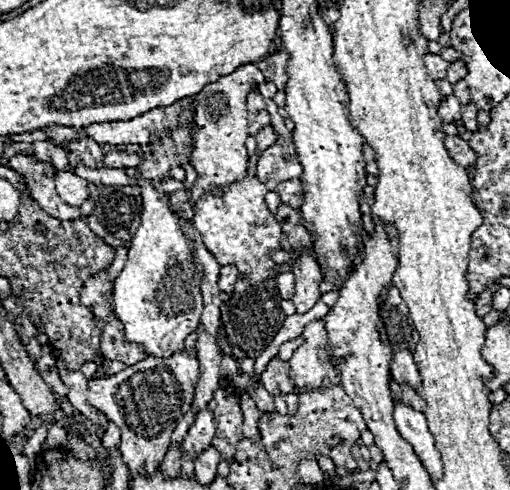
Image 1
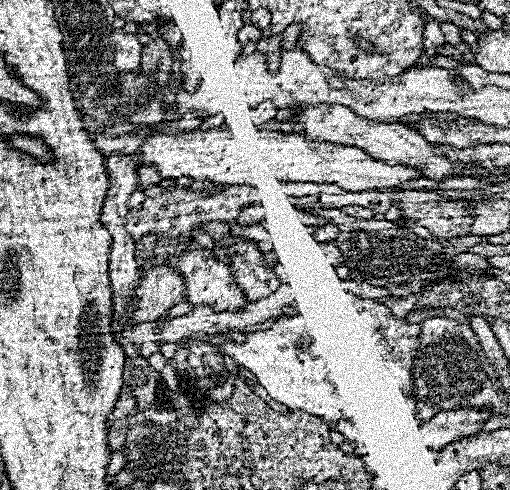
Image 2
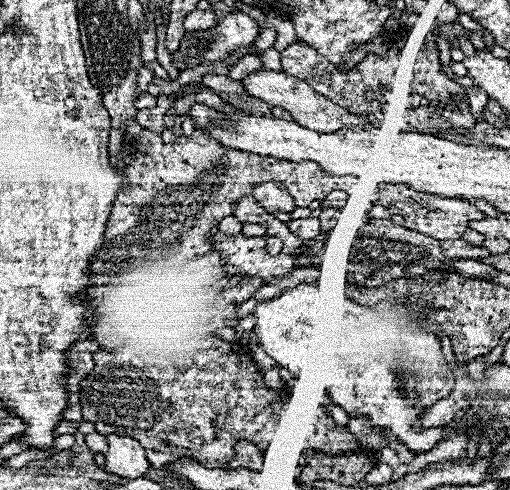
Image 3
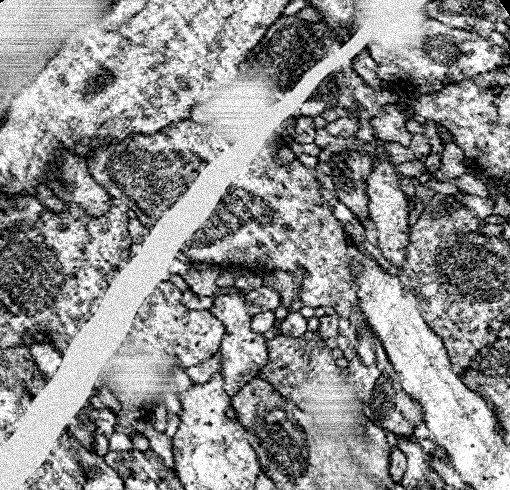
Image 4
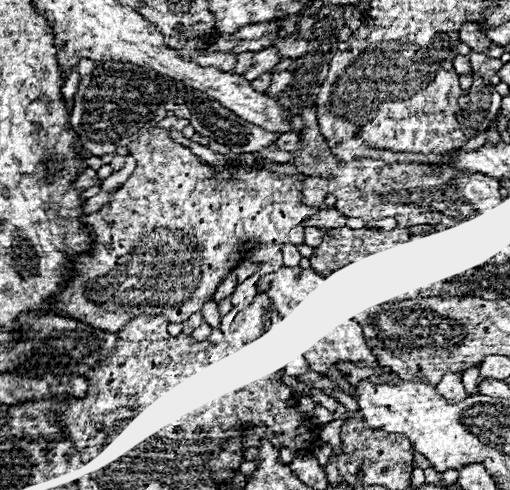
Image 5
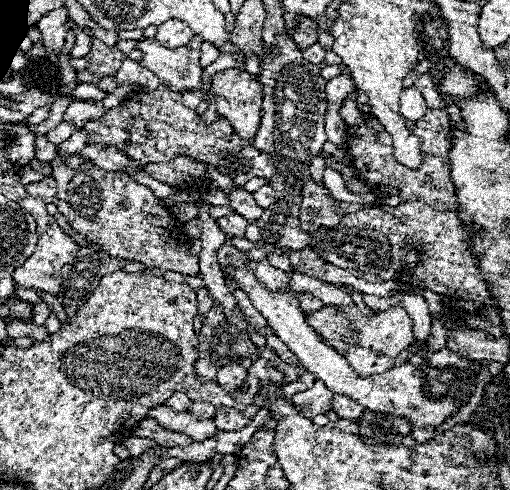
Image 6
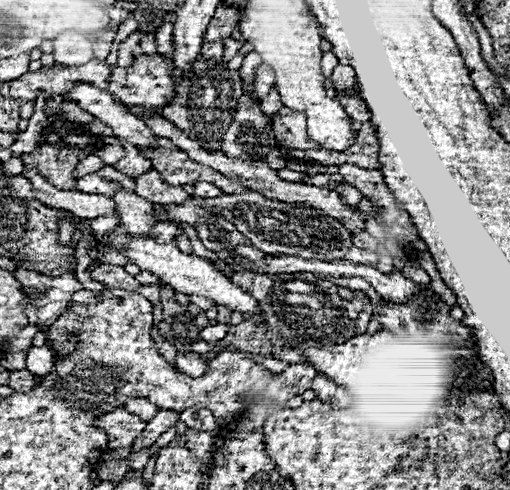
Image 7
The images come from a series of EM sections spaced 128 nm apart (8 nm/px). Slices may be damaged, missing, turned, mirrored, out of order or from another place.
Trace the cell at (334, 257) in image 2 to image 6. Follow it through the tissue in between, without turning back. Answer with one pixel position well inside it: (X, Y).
(234, 224)

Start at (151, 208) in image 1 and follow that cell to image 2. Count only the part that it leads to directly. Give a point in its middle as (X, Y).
(299, 364)

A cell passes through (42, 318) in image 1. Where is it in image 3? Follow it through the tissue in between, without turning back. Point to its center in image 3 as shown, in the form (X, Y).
(172, 390)

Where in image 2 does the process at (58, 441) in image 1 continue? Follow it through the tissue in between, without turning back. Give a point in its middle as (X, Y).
(470, 485)

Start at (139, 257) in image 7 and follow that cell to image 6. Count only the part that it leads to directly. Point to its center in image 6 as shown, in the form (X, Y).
(400, 390)

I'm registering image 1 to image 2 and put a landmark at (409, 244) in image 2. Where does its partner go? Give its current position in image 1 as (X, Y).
(262, 337)

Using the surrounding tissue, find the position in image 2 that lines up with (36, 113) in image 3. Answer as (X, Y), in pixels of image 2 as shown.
(20, 179)

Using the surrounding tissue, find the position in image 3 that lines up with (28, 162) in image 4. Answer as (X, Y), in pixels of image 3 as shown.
(20, 325)

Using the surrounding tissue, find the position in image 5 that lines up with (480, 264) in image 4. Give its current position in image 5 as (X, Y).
(383, 68)

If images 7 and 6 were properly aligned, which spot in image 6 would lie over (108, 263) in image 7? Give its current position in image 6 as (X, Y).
(165, 245)

